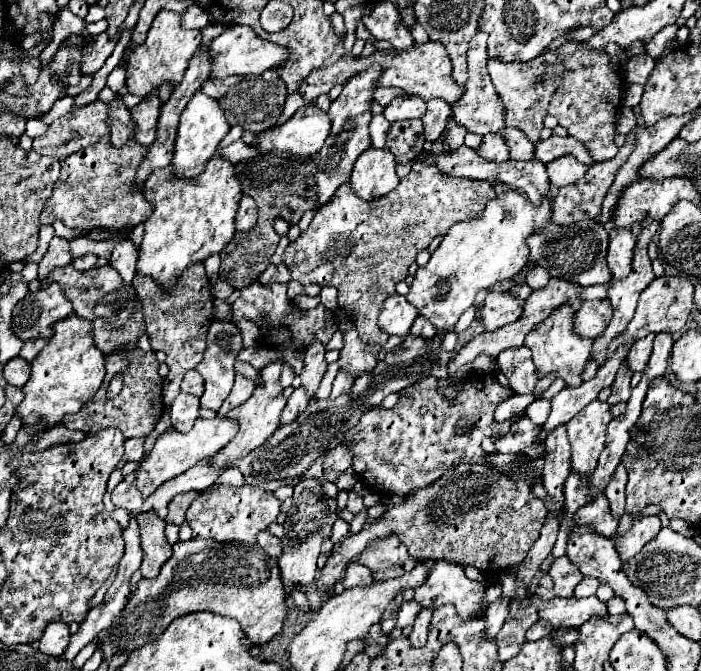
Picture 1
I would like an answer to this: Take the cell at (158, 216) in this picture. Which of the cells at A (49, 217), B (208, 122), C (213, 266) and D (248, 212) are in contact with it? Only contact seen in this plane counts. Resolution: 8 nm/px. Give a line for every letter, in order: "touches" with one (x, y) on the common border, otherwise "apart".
A: touches (149, 201)
B: touches (191, 177)
C: touches (211, 255)
D: touches (236, 213)

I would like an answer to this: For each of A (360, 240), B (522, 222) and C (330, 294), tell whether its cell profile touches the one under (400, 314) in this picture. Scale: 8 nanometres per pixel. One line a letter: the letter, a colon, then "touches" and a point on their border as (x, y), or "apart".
A: touches (378, 315)
B: touches (412, 304)
C: apart

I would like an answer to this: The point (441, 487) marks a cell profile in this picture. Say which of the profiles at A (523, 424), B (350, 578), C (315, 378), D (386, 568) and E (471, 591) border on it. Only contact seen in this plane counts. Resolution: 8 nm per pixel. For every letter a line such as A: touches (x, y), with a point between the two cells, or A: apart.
A: touches (529, 457)
B: touches (344, 571)
C: apart
D: touches (399, 539)
E: touches (449, 561)

